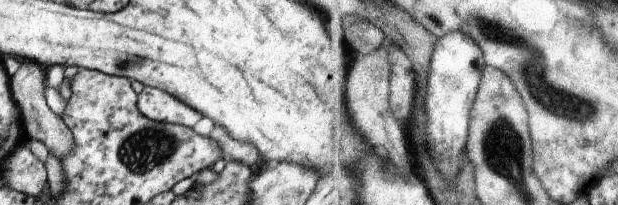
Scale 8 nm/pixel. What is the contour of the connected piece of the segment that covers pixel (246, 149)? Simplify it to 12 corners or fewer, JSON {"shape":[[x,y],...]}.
{"shape":[[215,125],[210,138],[218,142],[221,158],[251,168],[260,158],[254,144],[234,140]]}

